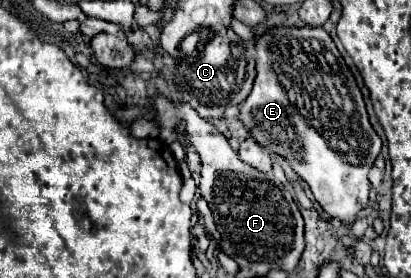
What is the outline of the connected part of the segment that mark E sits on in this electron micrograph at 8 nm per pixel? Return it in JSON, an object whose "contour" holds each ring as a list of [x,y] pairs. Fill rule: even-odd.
{"contour":[[[303,26],[303,28],[271,28],[271,30],[267,30],[263,36],[257,36],[257,78],[255,78],[255,84],[253,84],[251,94],[239,104],[239,120],[243,122],[243,126],[247,128],[247,132],[251,134],[251,138],[255,138],[255,142],[257,142],[259,146],[269,148],[269,150],[273,150],[275,154],[281,154],[281,156],[289,162],[289,166],[297,172],[297,176],[303,178],[303,180],[309,184],[309,188],[311,188],[315,200],[321,204],[321,208],[323,208],[331,218],[339,218],[343,230],[349,232],[351,226],[353,226],[353,220],[357,218],[357,214],[369,204],[371,184],[369,184],[367,174],[369,174],[369,170],[371,170],[377,154],[381,152],[381,144],[383,144],[383,142],[381,142],[381,138],[377,136],[377,132],[373,130],[373,126],[371,126],[371,122],[369,122],[367,108],[365,108],[365,102],[363,102],[363,94],[361,94],[361,90],[359,90],[357,82],[355,82],[355,76],[351,74],[349,66],[345,64],[343,56],[339,54],[335,42],[331,40],[331,36],[329,36],[323,28],[313,28],[313,26]],[[351,140],[355,140],[357,144],[353,146]]]}

